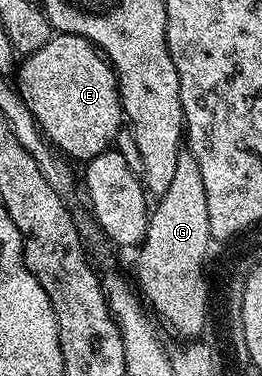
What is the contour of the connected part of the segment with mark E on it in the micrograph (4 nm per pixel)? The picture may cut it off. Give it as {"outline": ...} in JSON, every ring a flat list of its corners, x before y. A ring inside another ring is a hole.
{"outline":[[53,35,46,46,42,46,42,50,23,57,18,68,19,76,20,96,26,102,30,114,34,114,36,124,44,133,44,139,57,153,63,154,72,162,87,162,113,147,115,135,125,119,124,108,120,104,120,87,116,84,116,73,95,44,81,36]]}

